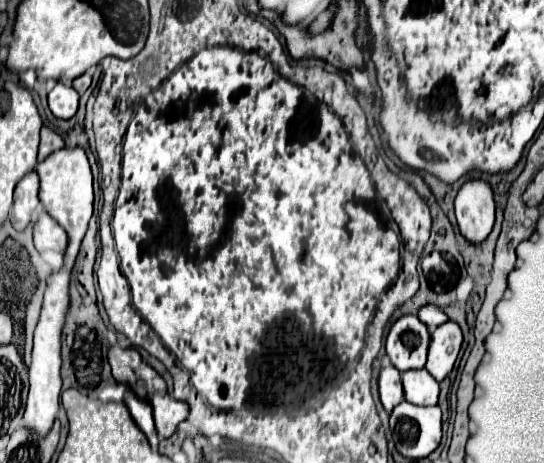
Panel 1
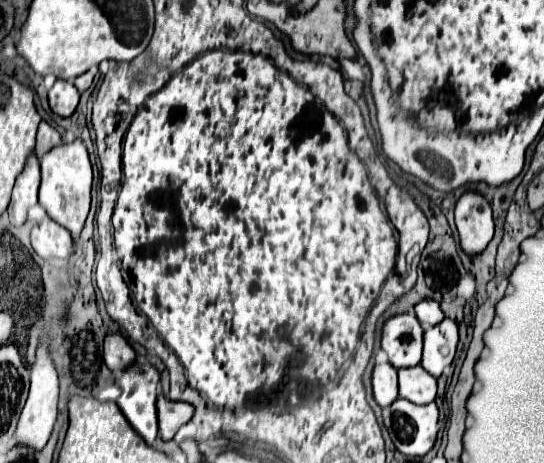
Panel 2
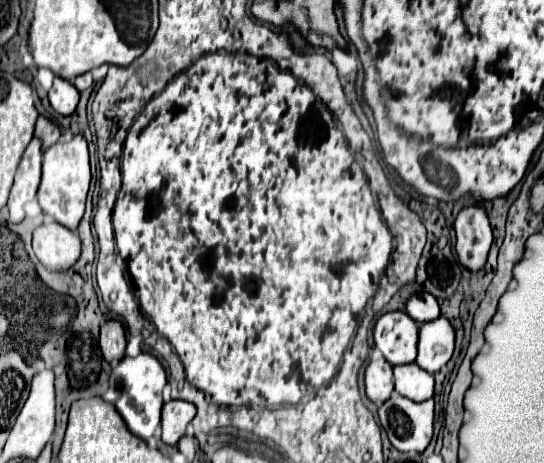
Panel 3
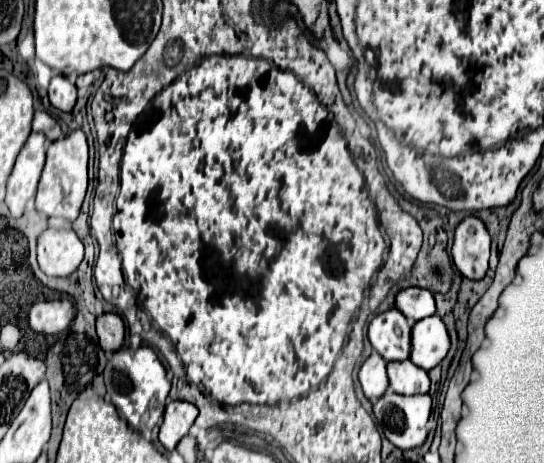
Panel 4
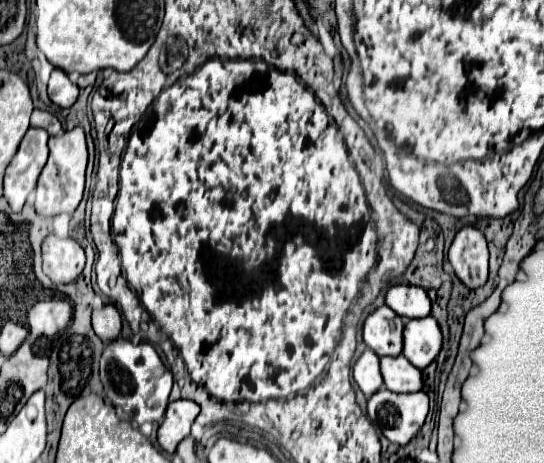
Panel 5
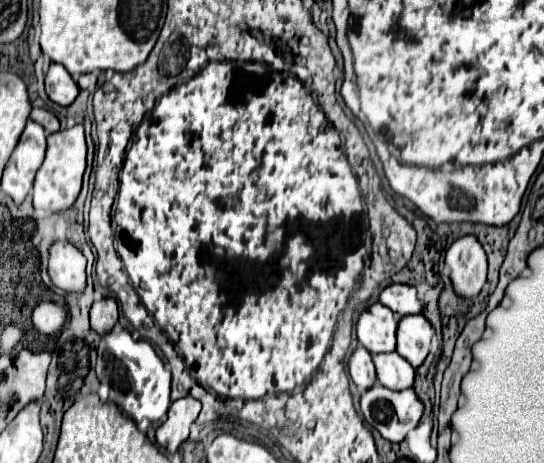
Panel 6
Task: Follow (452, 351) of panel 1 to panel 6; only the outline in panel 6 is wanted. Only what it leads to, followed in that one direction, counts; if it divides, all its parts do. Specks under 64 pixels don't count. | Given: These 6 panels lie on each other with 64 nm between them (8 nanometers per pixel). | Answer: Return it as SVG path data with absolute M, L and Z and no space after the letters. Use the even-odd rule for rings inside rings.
M422 314L402 316L396 332L396 352L418 368L430 352L432 326Z

